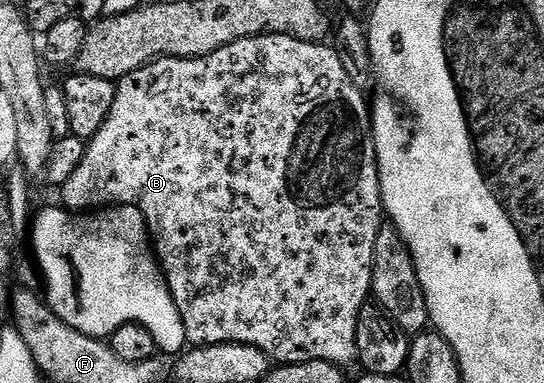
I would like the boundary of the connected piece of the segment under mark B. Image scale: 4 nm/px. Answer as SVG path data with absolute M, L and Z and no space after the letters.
M261 35L249 39L237 39L237 43L229 43L229 47L221 47L204 57L160 57L158 61L150 61L145 67L125 75L115 86L113 105L109 107L109 115L105 123L101 123L101 131L86 142L83 156L69 175L67 182L61 186L62 204L72 211L98 211L113 205L132 205L145 215L147 231L151 234L151 244L154 248L159 268L163 270L163 280L171 293L173 303L177 303L177 311L181 315L181 323L185 323L185 335L192 346L212 345L213 343L245 343L249 347L257 347L272 362L281 365L293 363L309 363L324 361L330 365L348 367L355 365L355 340L357 339L357 315L361 315L364 305L368 304L371 292L371 276L373 275L373 247L377 247L377 231L385 223L383 196L379 186L379 168L373 159L373 142L369 136L369 105L363 98L364 94L355 86L355 80L341 67L341 59L330 44L318 41L302 41L289 35Z

